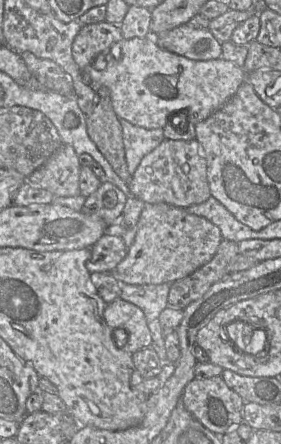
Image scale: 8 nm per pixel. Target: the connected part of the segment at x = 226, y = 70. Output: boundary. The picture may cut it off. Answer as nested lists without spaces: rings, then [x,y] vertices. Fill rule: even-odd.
[[[148,35],[145,38],[131,38],[121,41],[121,59],[117,60],[109,52],[105,55],[107,66],[105,70],[97,70],[93,64],[84,69],[85,83],[88,83],[97,93],[100,87],[110,91],[112,109],[120,119],[127,120],[133,125],[146,129],[164,128],[168,121],[174,129],[176,123],[170,118],[176,113],[183,113],[188,121],[195,125],[214,112],[222,108],[237,92],[242,83],[246,81],[246,72],[231,61],[223,58],[199,61],[169,52],[156,44],[156,37]]]

